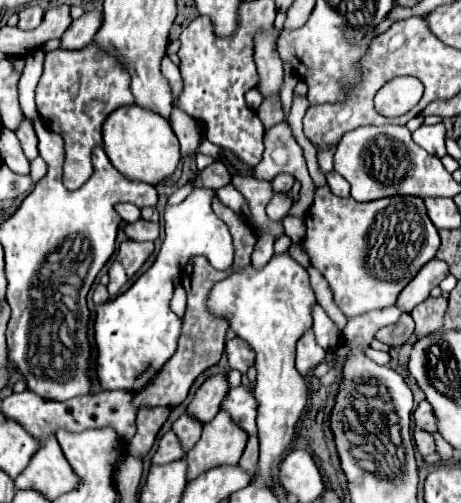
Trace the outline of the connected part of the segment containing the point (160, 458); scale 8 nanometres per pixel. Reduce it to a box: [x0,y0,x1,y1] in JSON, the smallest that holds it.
[152,431,184,465]

